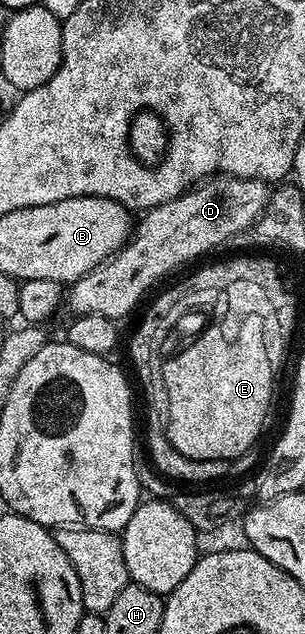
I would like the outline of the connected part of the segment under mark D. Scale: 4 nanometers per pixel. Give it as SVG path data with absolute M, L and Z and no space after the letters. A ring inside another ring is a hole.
M218 175L210 177L197 184L179 197L167 201L163 205L153 207L144 212L141 219L136 220L129 240L111 257L104 259L95 269L83 277L79 277L68 288L67 307L73 310L74 316L99 313L99 317L107 317L114 321L121 321L124 315L129 315L137 307L137 302L160 281L164 275L172 273L176 267L213 251L216 247L227 242L235 235L252 228L265 210L271 194L270 184L264 179L240 179L234 175Z

